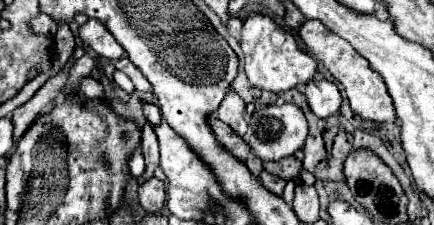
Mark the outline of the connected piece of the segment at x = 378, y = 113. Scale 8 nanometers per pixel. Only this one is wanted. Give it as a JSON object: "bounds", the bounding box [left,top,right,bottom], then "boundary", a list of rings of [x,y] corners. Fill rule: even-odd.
{"bounds":[298,20,396,122],"boundary":[[[306,20],[300,26],[298,34],[302,36],[308,52],[312,56],[316,56],[324,64],[324,68],[334,76],[336,82],[340,82],[344,86],[344,92],[346,92],[346,96],[350,100],[350,108],[358,116],[362,116],[364,120],[370,120],[370,122],[396,122],[392,98],[390,98],[390,94],[386,90],[386,84],[384,84],[382,76],[378,72],[374,72],[368,66],[368,60],[364,60],[358,52],[354,52],[354,48],[344,38],[330,32],[318,20]]]}

